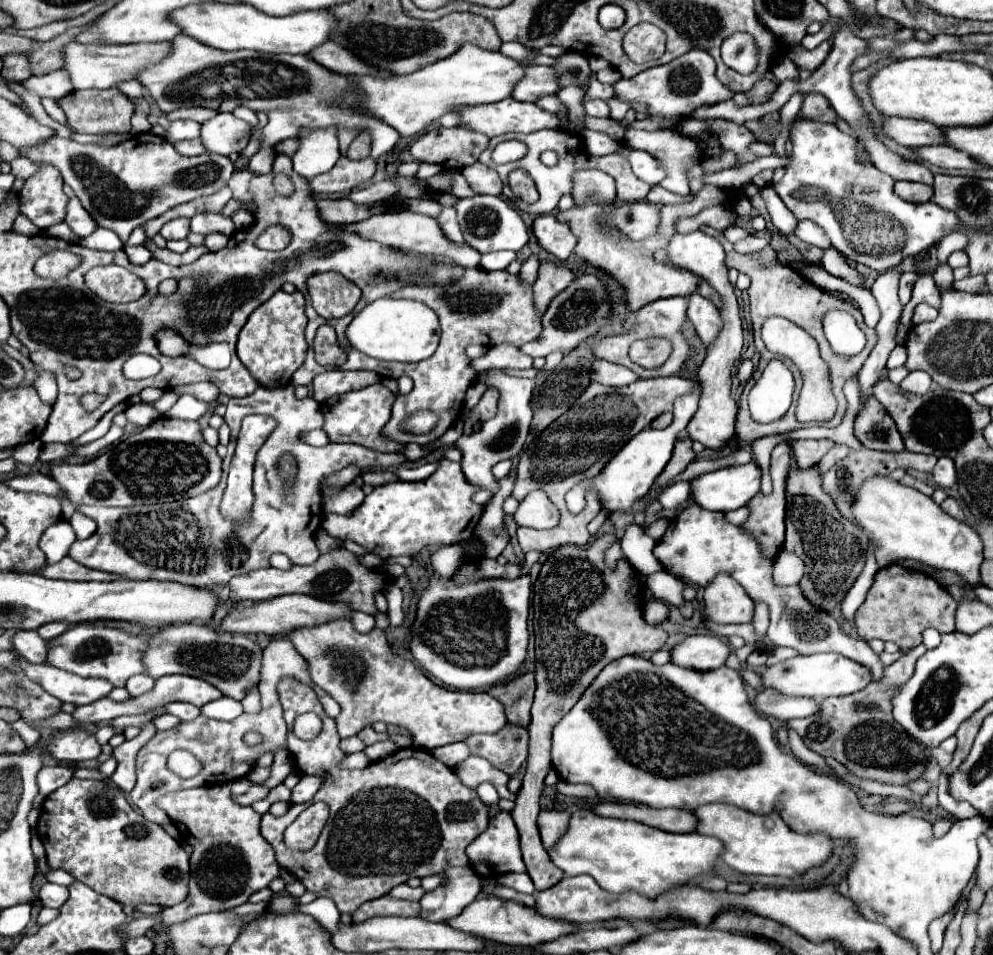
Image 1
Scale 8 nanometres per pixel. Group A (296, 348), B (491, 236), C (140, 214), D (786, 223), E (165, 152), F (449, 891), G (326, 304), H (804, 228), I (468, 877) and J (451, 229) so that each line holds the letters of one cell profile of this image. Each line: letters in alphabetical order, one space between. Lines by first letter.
A
B
C E
D
F I
G
H
J

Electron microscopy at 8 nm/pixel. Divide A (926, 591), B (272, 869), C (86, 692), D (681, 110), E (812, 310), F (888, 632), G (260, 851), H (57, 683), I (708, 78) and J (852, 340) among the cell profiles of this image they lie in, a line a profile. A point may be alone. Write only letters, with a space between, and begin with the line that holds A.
A F
B G
C H
D I
E
J

